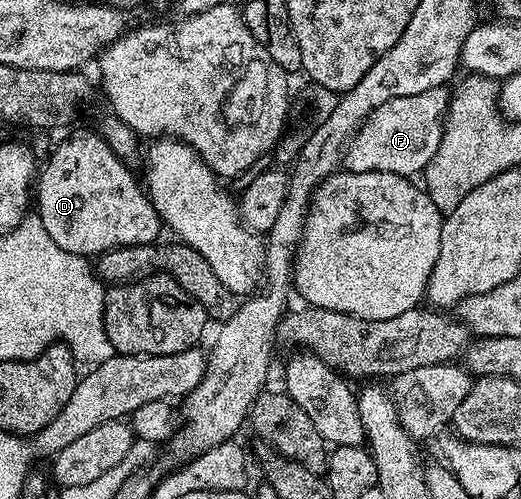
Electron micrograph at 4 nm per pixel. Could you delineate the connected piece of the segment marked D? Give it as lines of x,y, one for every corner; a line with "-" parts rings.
76,133
68,137
48,159
49,165
39,170
34,185
34,209
42,227
64,251
81,255
99,255
109,249
124,249
127,245
152,245
162,230
158,211
148,200
142,185
132,178
125,158
111,149
103,136
92,133

